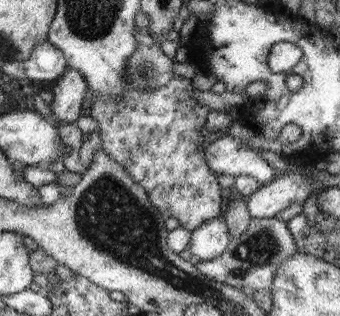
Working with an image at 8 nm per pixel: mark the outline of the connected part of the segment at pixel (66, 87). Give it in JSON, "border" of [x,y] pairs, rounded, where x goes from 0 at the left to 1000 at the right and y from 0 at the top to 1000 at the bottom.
{"border":[[[209,212],[197,215],[185,244],[165,263],[153,288],[156,323],[147,335],[174,383],[159,392],[171,405],[174,389],[218,389],[241,367],[244,316],[262,278],[250,247]]]}

